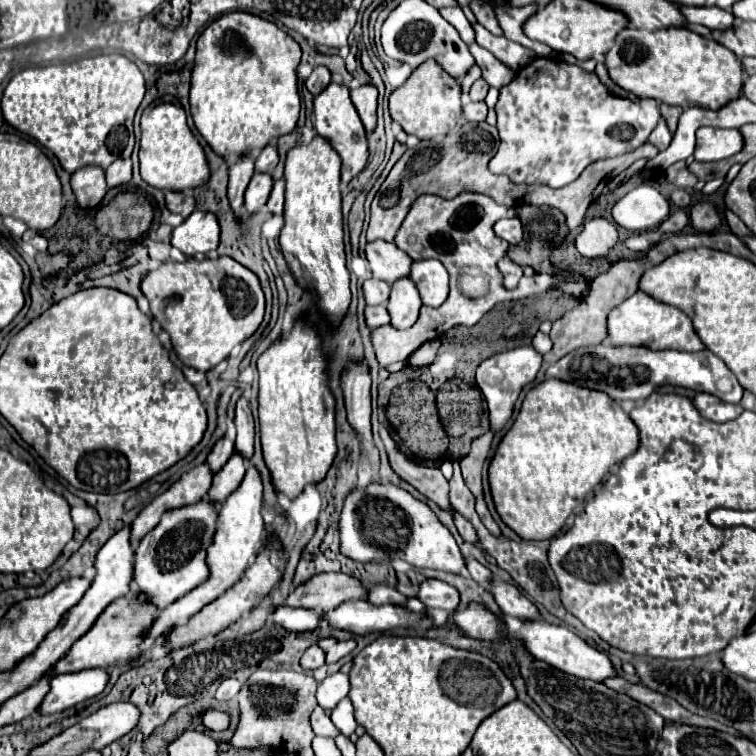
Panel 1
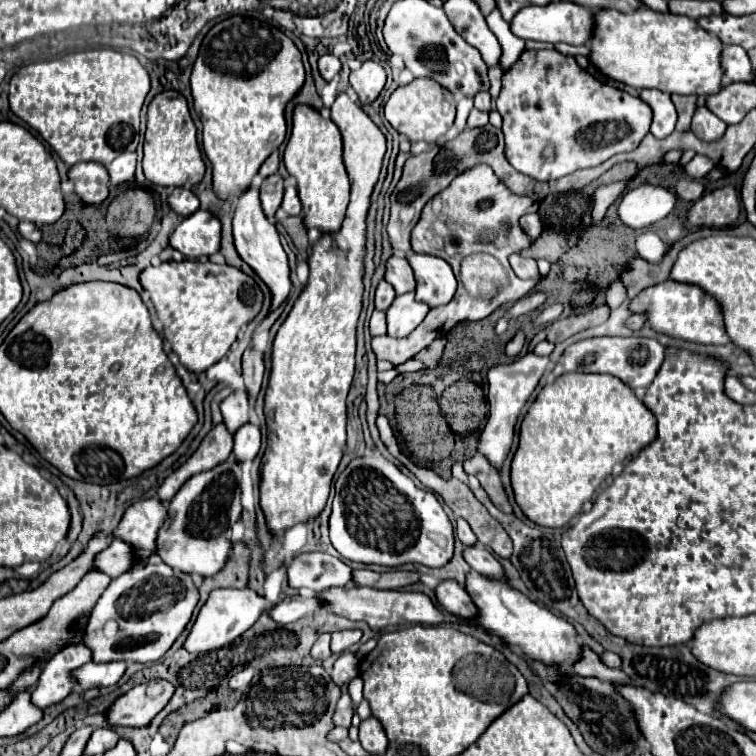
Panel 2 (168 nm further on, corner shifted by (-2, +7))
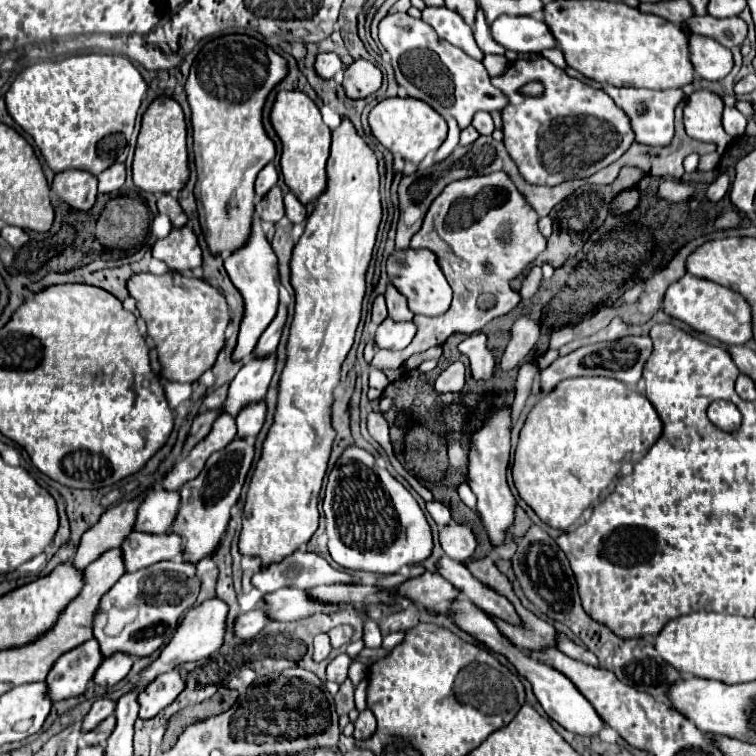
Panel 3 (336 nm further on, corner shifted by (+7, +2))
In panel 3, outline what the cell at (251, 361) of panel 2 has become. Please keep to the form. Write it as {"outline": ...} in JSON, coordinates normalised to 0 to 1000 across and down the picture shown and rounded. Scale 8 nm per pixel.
{"outline":[[[370,402],[365,421],[360,423],[360,429],[349,437],[349,442],[341,450],[341,458],[336,463],[339,471],[354,471],[354,468],[360,468],[365,463],[365,458],[368,458],[368,452],[373,447],[373,437],[376,437],[378,421],[381,421],[381,407],[376,402]]]}

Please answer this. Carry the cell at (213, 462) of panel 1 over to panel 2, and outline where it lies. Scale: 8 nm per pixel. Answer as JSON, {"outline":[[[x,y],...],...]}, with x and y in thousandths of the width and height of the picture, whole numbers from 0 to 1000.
{"outline":[[[316,520],[316,522],[303,522],[295,533],[292,533],[292,546],[295,546],[295,560],[300,562],[303,573],[311,573],[319,562],[327,560],[329,554],[329,525],[327,520]]]}

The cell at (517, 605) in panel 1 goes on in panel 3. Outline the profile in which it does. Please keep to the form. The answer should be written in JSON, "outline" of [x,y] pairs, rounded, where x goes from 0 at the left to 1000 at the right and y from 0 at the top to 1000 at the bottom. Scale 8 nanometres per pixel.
{"outline":[[[601,688],[593,696],[582,698],[579,714],[582,714],[585,728],[606,743],[619,741],[624,735],[627,725],[630,725],[630,709],[627,709],[624,698],[614,696],[614,693],[606,693]]]}

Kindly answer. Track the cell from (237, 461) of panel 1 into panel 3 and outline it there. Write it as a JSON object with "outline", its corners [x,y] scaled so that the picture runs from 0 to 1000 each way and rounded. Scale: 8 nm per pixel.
{"outline":[[[341,529],[341,532],[331,532],[325,534],[315,550],[312,550],[312,561],[315,561],[315,577],[317,579],[328,579],[328,577],[339,577],[347,566],[352,556],[352,529]]]}

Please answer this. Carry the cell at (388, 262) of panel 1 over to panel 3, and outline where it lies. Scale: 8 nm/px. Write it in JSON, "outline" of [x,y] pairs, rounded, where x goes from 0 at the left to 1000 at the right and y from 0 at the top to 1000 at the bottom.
{"outline":[[[513,376],[513,381],[511,381],[511,405],[513,405],[513,418],[519,421],[519,423],[524,423],[524,426],[537,426],[537,423],[545,423],[545,413],[542,413],[542,407],[540,407],[540,402],[537,402],[537,394],[519,378],[519,376]]]}

